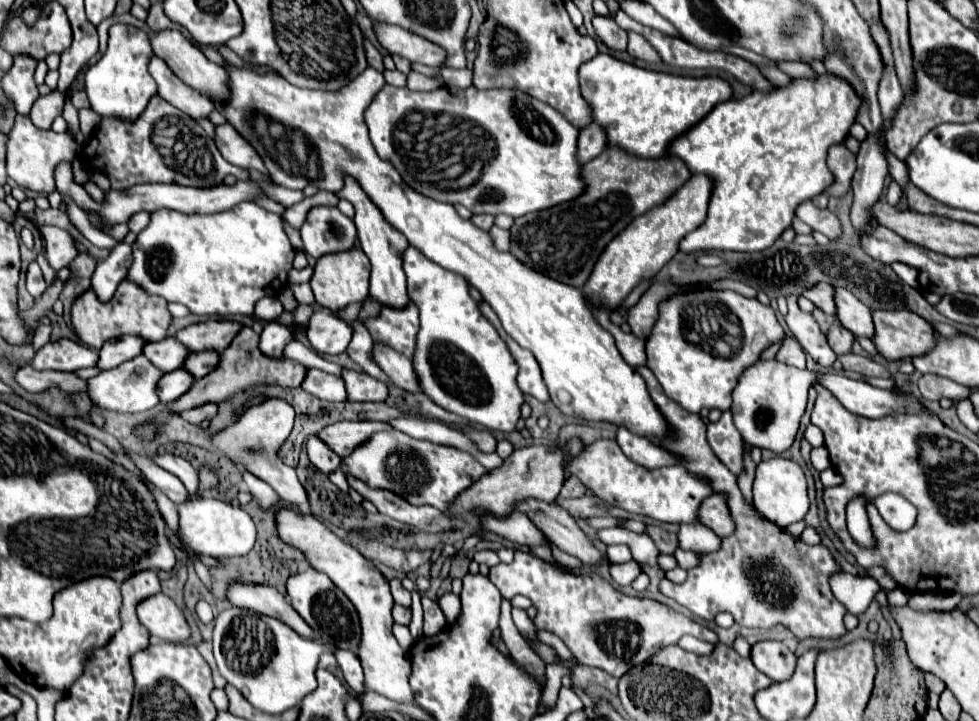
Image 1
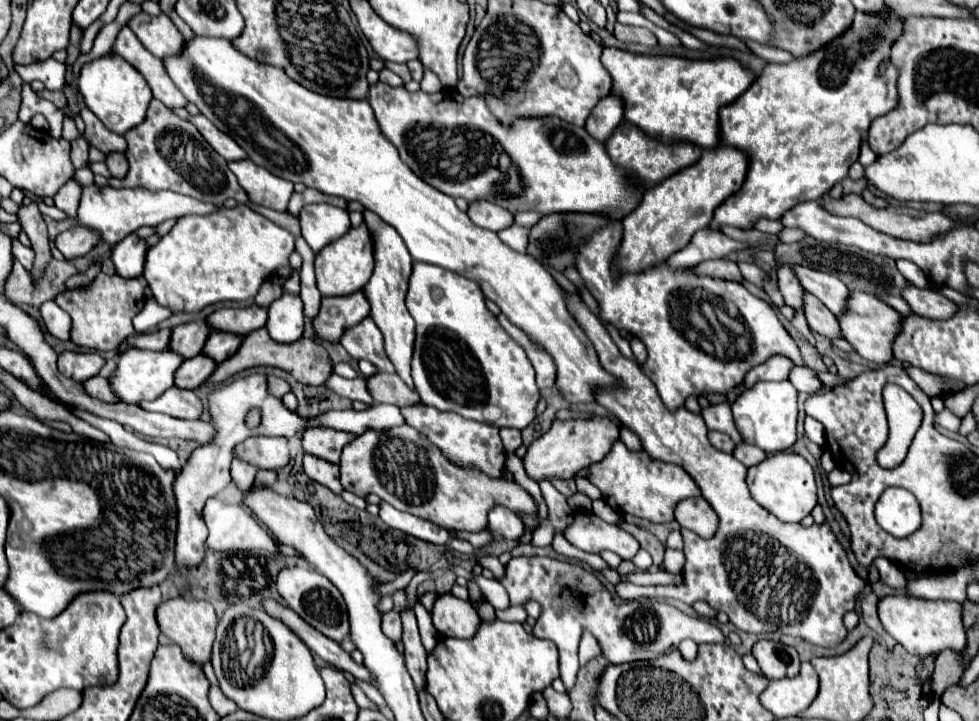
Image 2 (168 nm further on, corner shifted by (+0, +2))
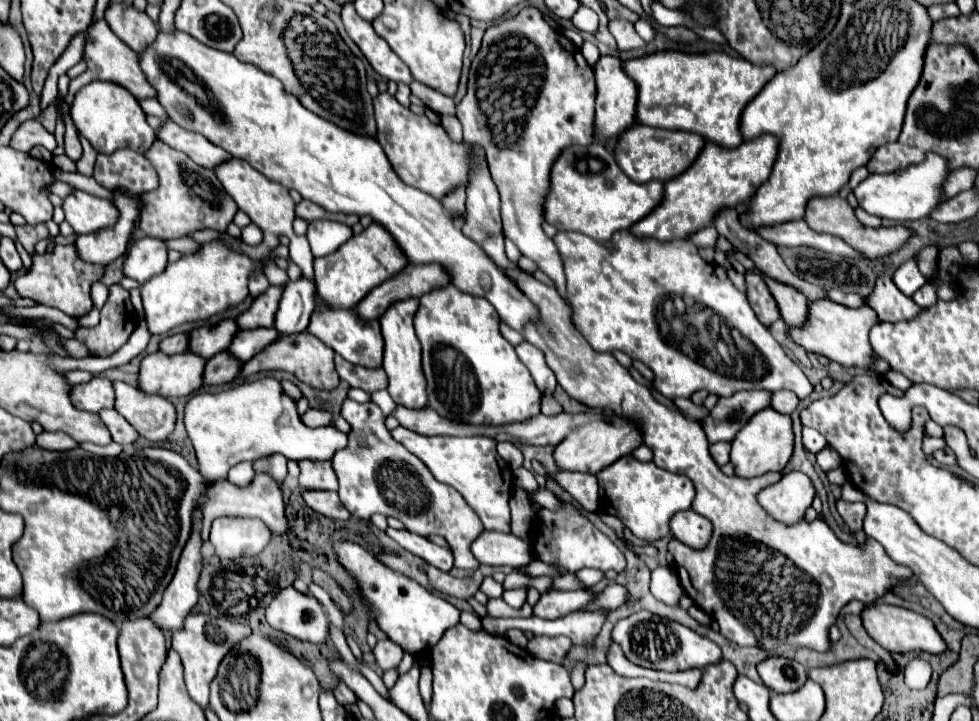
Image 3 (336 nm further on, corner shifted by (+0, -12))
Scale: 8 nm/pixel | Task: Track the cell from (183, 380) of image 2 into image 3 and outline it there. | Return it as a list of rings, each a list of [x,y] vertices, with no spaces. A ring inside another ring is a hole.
[[[220,352],[206,364],[206,384],[228,384],[240,374],[242,362],[230,352]]]

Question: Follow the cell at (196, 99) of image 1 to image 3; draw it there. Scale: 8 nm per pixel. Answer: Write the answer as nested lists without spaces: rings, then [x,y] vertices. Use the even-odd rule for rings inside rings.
[[[96,20],[94,24],[90,24],[88,32],[86,32],[86,44],[84,44],[84,54],[82,54],[82,60],[86,60],[86,66],[88,70],[74,78],[70,82],[70,90],[66,94],[66,102],[70,104],[74,94],[90,84],[92,80],[102,80],[102,82],[114,82],[122,88],[126,88],[130,94],[134,94],[136,98],[154,98],[154,90],[150,88],[146,76],[142,76],[142,70],[138,66],[138,56],[132,48],[128,48],[126,44],[122,44],[122,40],[118,40],[118,36],[114,36],[114,32],[110,32],[110,28],[106,28],[106,22],[104,20]]]

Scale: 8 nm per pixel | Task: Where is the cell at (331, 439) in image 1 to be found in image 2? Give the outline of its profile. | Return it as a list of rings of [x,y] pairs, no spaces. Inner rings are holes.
[[[316,426],[302,434],[302,446],[304,446],[304,452],[314,454],[318,458],[326,458],[328,462],[336,464],[340,460],[342,448],[350,444],[354,438],[356,434],[352,432],[334,430],[328,426]]]

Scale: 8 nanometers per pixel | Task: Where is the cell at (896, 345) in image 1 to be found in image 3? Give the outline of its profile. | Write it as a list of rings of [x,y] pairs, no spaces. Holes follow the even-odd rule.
[[[822,298],[808,302],[808,320],[804,322],[804,326],[788,326],[788,338],[802,346],[806,352],[826,356],[842,366],[868,368],[870,358],[874,354],[868,344],[868,332],[876,322],[878,318],[874,316],[874,312],[870,312],[870,308],[848,308],[828,298]]]

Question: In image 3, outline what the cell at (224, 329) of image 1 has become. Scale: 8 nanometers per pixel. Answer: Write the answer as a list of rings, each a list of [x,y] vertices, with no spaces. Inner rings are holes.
[[[270,286],[264,294],[256,296],[252,306],[244,314],[238,316],[240,330],[274,326],[274,316],[276,316],[276,310],[278,310],[280,296],[282,296],[282,288],[280,286]]]

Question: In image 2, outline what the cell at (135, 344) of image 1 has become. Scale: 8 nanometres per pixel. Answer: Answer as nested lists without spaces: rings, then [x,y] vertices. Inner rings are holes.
[[[158,330],[158,332],[148,332],[148,334],[132,334],[118,346],[118,352],[124,352],[126,348],[166,350],[168,340],[170,340],[170,330]]]

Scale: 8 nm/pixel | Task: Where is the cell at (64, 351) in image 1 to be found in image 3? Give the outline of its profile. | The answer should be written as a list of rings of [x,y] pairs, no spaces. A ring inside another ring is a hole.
[[[94,376],[88,384],[74,386],[72,392],[72,404],[78,410],[94,412],[98,414],[104,408],[114,408],[114,390],[112,382],[104,376]]]

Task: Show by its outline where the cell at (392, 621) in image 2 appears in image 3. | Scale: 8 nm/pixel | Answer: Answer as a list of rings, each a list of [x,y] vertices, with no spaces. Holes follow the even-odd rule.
[[[382,638],[382,640],[378,640],[378,644],[374,648],[374,656],[376,656],[376,662],[378,662],[378,666],[382,670],[392,670],[392,668],[396,668],[400,664],[404,654],[392,640]]]

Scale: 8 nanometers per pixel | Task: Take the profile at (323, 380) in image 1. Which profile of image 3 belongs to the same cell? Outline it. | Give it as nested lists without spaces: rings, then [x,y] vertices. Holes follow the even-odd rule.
[[[346,398],[340,416],[352,430],[348,432],[346,448],[334,452],[332,468],[338,476],[338,494],[346,510],[360,520],[370,520],[372,514],[398,516],[398,520],[414,534],[444,536],[452,548],[456,568],[478,568],[480,564],[474,560],[470,544],[478,532],[482,532],[482,522],[478,522],[478,516],[466,500],[462,500],[460,492],[434,480],[422,460],[412,456],[402,444],[390,440],[390,432],[384,426],[384,414],[374,402],[358,404]]]

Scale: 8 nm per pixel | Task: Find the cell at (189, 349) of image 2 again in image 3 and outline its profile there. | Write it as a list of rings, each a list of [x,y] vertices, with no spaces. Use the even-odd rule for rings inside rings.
[[[224,318],[216,326],[196,328],[190,332],[190,350],[198,352],[200,356],[212,358],[232,344],[236,332],[238,332],[236,318]]]

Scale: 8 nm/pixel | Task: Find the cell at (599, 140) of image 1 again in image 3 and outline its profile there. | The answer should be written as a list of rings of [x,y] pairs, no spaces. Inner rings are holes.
[[[604,56],[594,66],[596,74],[596,138],[600,144],[608,144],[612,138],[618,138],[624,130],[628,130],[636,118],[636,100],[638,86],[624,72],[624,62],[616,56]]]

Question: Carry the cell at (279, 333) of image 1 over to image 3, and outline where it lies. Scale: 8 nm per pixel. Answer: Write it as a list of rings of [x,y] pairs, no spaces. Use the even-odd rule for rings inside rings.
[[[302,276],[296,282],[288,282],[276,312],[274,326],[280,334],[298,334],[308,328],[308,320],[316,306],[316,286],[310,278]]]

